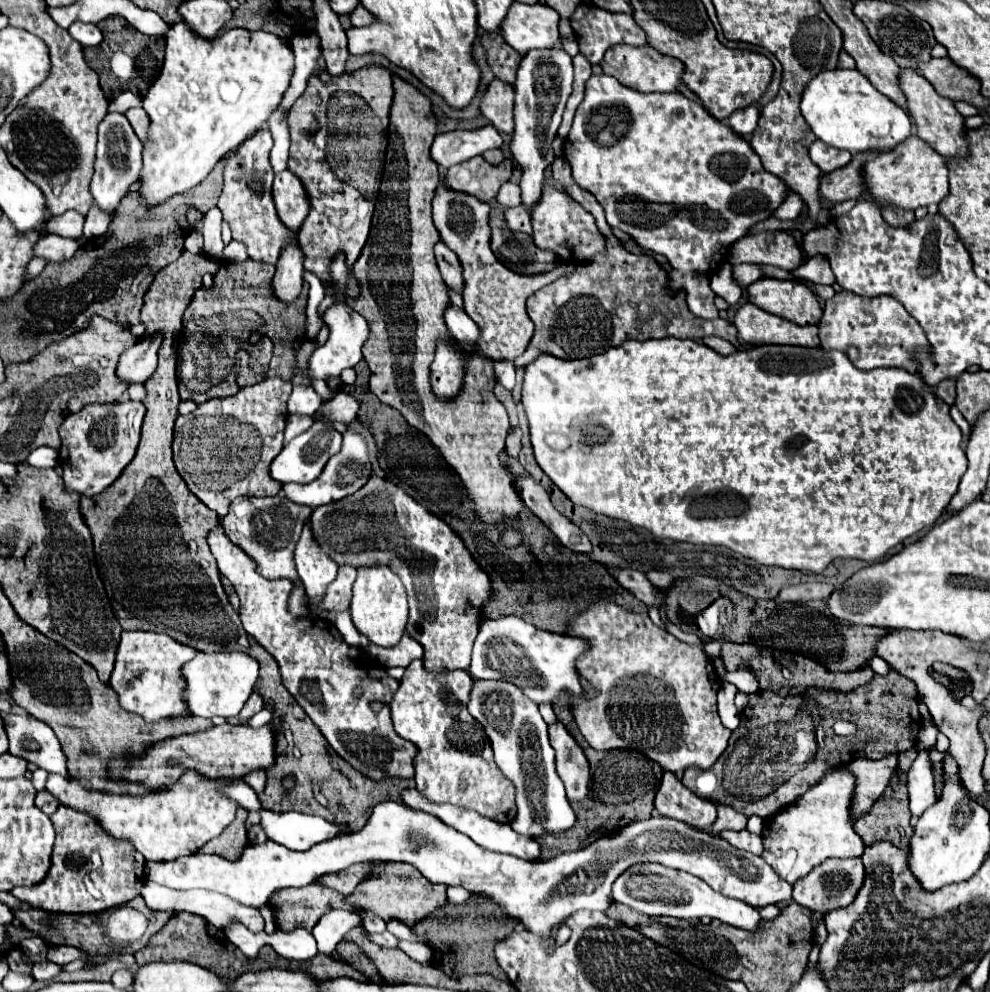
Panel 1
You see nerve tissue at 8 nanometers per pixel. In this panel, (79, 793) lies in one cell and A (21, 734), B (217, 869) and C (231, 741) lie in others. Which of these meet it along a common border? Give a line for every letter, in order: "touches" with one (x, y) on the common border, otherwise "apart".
A: touches (58, 773)
B: touches (171, 860)
C: touches (168, 786)

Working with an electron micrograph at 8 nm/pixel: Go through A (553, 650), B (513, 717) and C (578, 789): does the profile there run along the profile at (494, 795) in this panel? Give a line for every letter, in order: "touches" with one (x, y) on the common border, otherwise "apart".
A: touches (470, 675)
B: touches (492, 751)
C: apart

